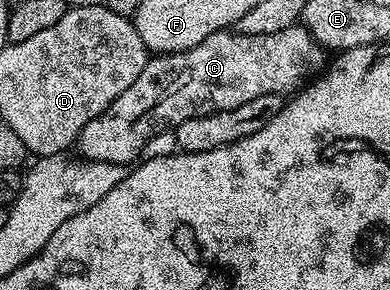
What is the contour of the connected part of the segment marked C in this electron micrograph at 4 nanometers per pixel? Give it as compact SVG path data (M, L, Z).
M301 24L283 28L283 32L271 32L271 36L247 36L238 34L232 29L220 30L207 36L207 40L195 44L195 48L150 57L143 72L139 72L135 84L131 84L131 88L127 88L127 92L116 98L102 114L95 116L91 124L82 128L75 143L76 149L81 149L78 150L80 157L88 161L125 166L141 158L141 149L156 134L172 131L179 124L183 124L183 120L191 120L191 116L207 116L239 108L239 104L247 104L247 100L255 100L255 96L292 95L325 69L327 65L325 57L327 57L325 47L320 46L311 36L311 32Z

